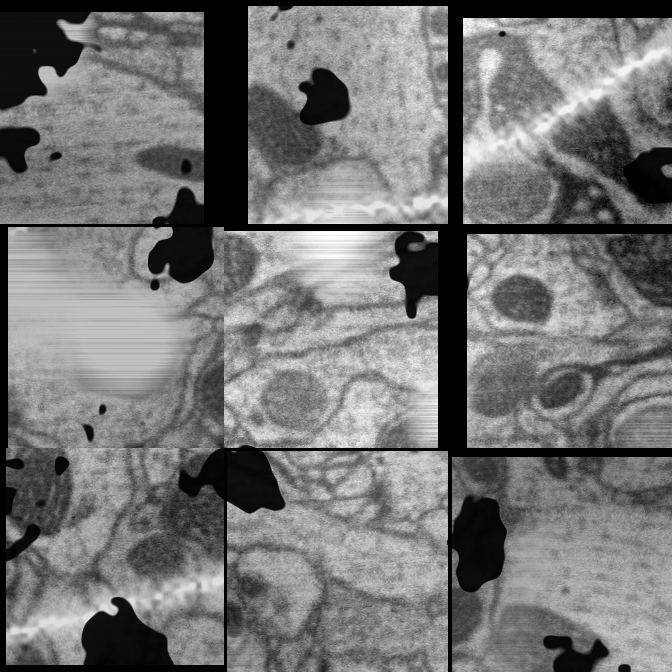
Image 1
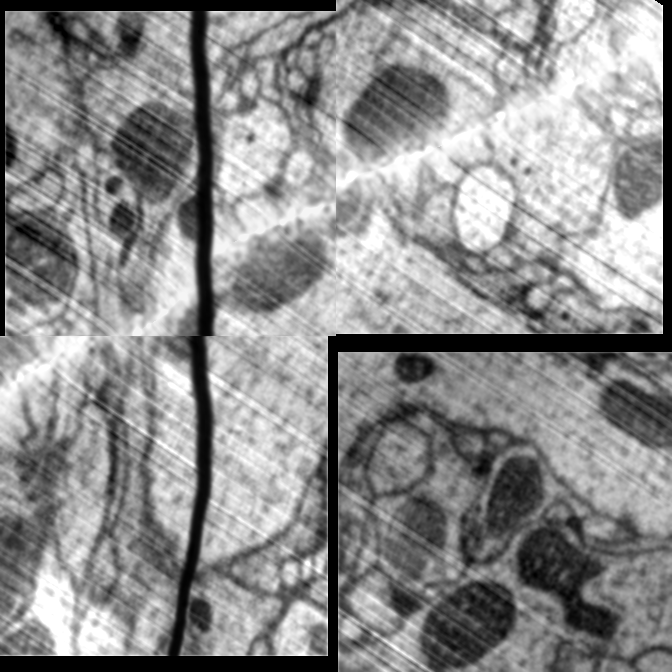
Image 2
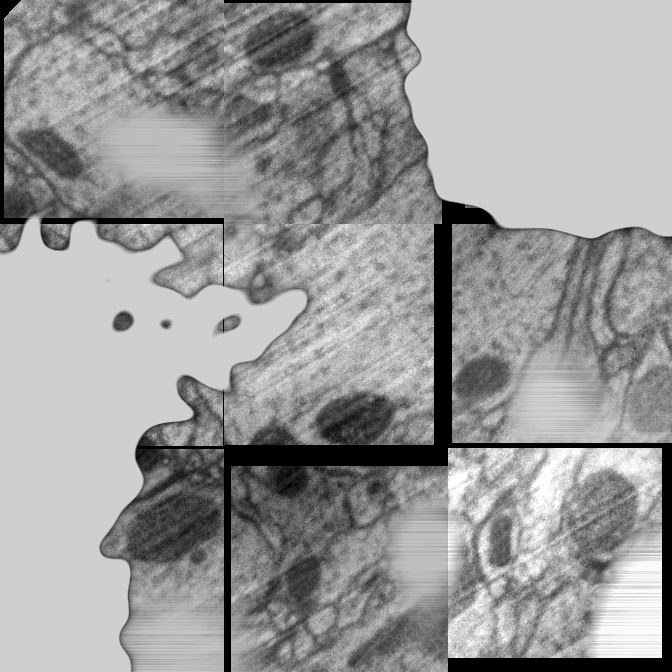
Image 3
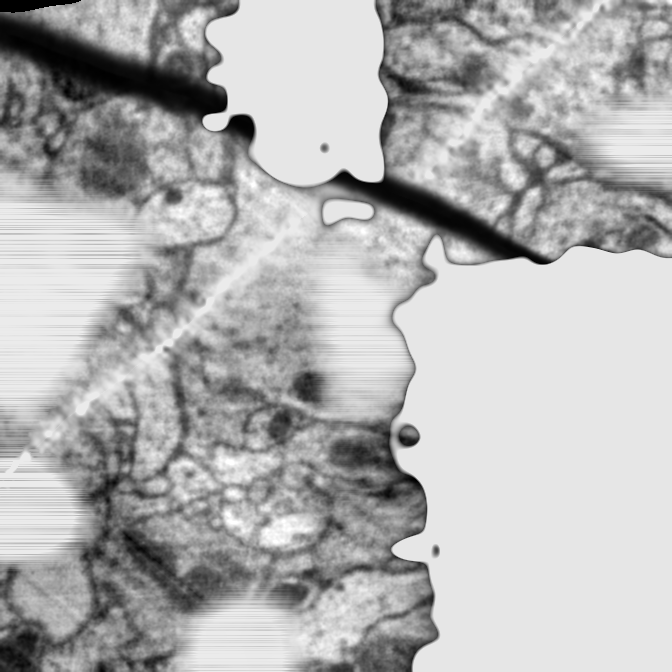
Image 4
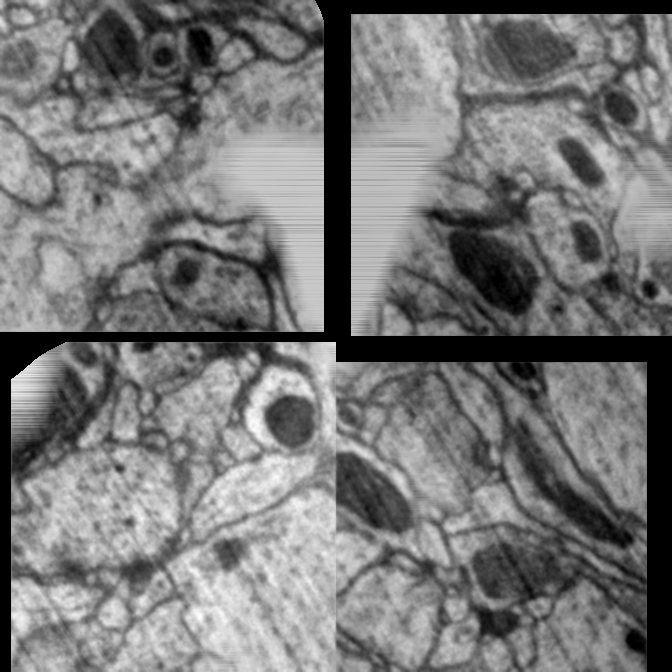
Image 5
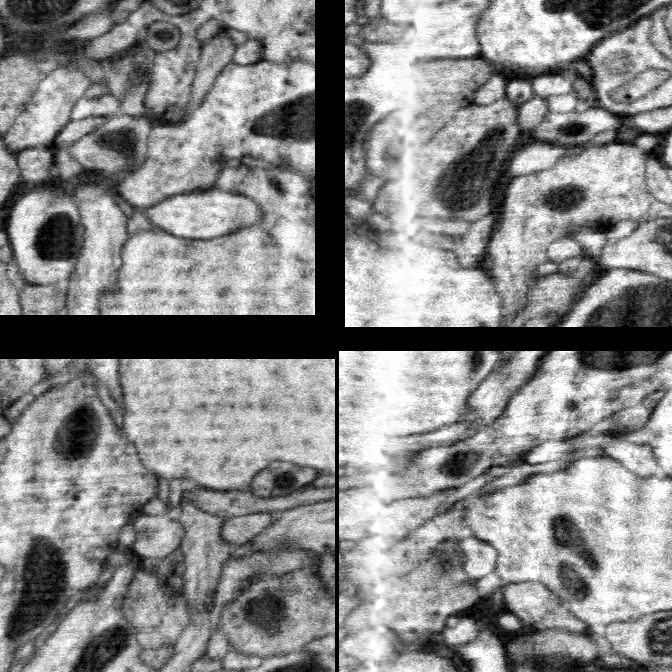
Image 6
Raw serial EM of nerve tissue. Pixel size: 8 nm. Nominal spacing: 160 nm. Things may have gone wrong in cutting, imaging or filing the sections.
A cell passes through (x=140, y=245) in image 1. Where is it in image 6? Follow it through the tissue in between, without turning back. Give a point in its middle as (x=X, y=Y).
(x=201, y=215)

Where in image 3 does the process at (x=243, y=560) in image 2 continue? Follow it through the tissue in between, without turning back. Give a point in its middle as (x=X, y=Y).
(x=410, y=133)

